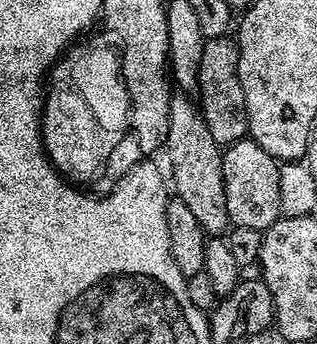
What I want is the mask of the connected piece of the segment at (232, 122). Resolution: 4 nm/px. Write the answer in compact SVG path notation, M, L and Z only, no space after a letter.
M232 36L208 38L203 47L203 59L199 63L199 108L205 116L207 131L219 146L233 145L246 140L249 132L247 103L243 95L243 83L239 83L239 51Z

